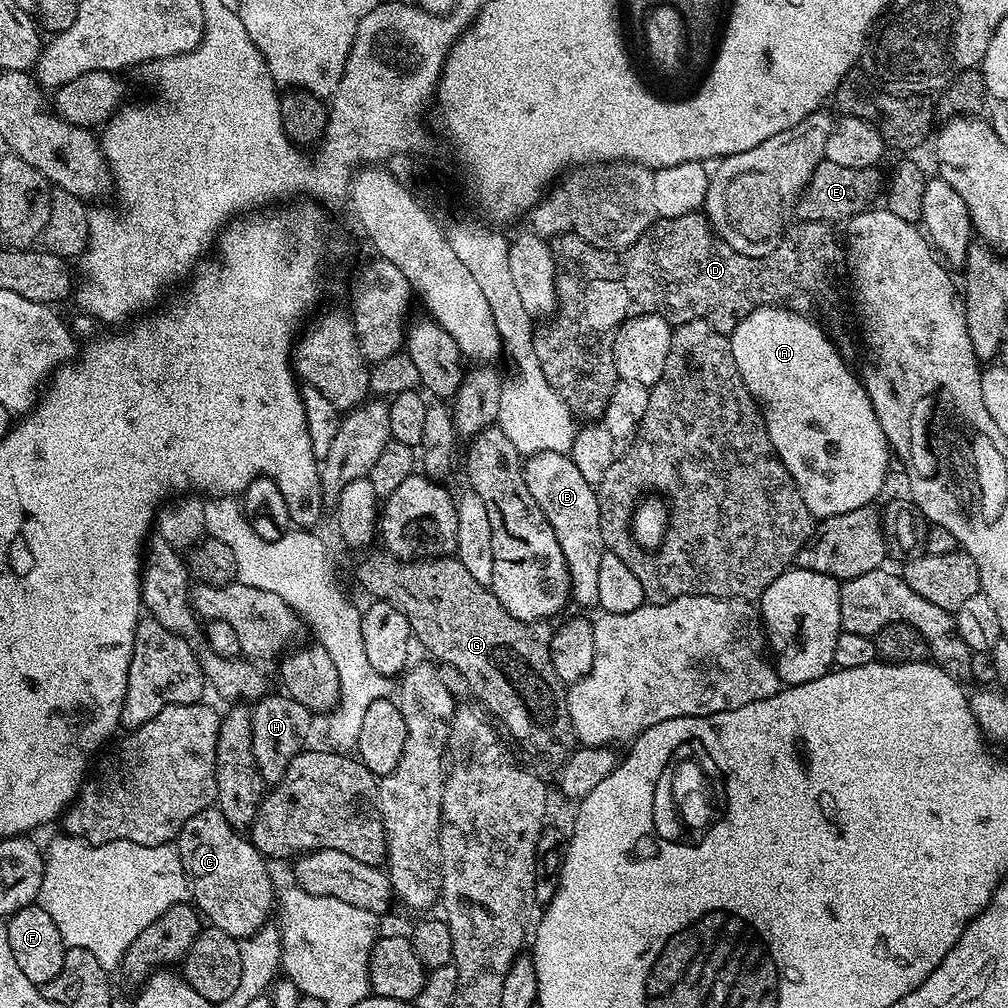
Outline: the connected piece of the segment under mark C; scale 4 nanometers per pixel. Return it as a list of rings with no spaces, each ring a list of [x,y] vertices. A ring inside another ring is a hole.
[[[213,806],[202,810],[198,814],[194,814],[194,818],[190,818],[190,822],[186,822],[186,826],[182,826],[182,830],[177,834],[174,841],[174,847],[176,853],[180,856],[180,861],[182,862],[182,870],[186,874],[188,879],[188,891],[190,893],[191,899],[194,901],[195,907],[198,909],[201,917],[211,927],[222,930],[226,934],[230,934],[234,939],[239,941],[244,941],[248,936],[254,935],[260,928],[269,923],[270,918],[268,915],[273,915],[274,912],[274,892],[272,896],[272,876],[268,873],[269,861],[266,857],[260,853],[260,851],[253,846],[251,839],[247,835],[241,834],[237,829],[230,826],[230,822],[226,822],[226,818],[222,818],[220,809]]]

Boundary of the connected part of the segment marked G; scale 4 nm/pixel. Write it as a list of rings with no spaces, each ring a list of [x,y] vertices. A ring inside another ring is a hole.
[[[372,552],[357,562],[357,582],[372,598],[384,600],[406,614],[415,643],[420,643],[433,656],[429,656],[433,661],[449,664],[468,683],[469,690],[481,700],[483,711],[504,723],[503,731],[512,735],[513,742],[537,764],[537,769],[545,768],[552,773],[561,769],[577,739],[568,721],[566,684],[560,680],[551,661],[553,625],[540,620],[519,620],[506,614],[491,587],[476,581],[455,555],[407,561],[380,552]]]

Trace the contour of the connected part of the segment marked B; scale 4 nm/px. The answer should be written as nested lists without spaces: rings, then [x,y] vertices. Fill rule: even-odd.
[[[539,452],[523,461],[526,486],[530,486],[530,494],[534,494],[534,502],[546,514],[550,526],[554,530],[554,538],[558,538],[558,546],[562,546],[562,558],[566,558],[566,566],[572,583],[571,599],[582,607],[598,605],[598,569],[606,551],[602,542],[602,526],[598,518],[598,498],[596,489],[586,478],[582,478],[582,470],[574,466],[571,455],[562,452]]]

